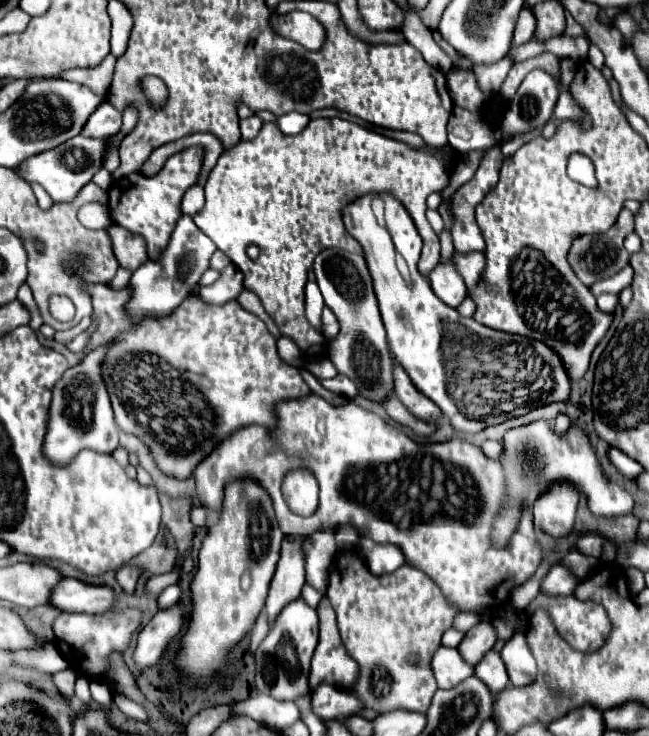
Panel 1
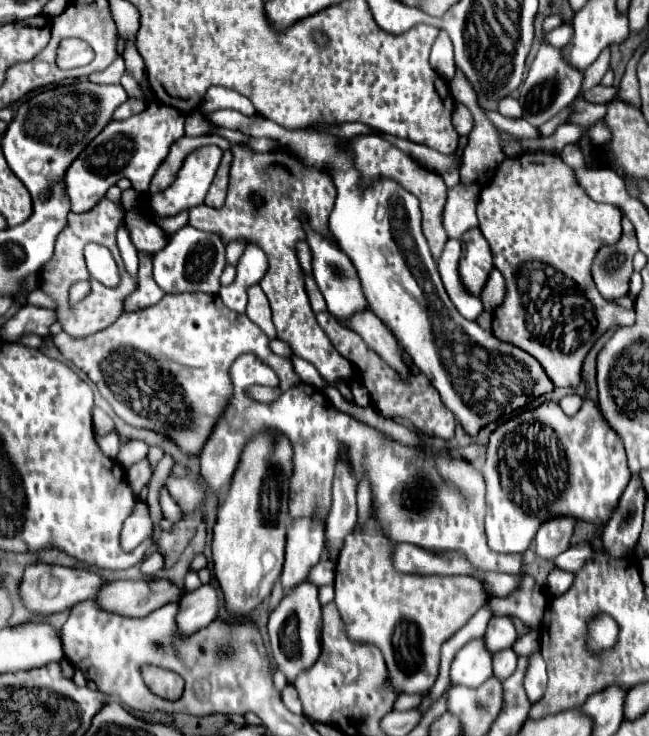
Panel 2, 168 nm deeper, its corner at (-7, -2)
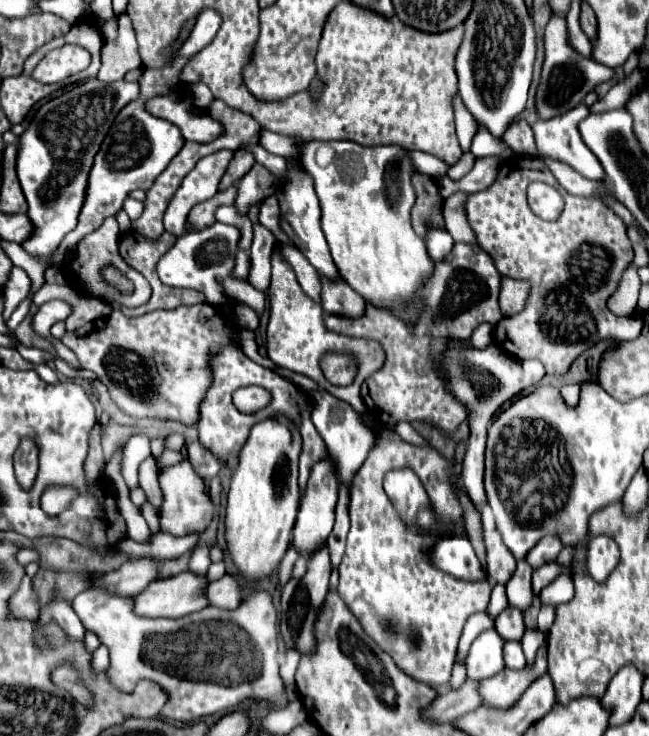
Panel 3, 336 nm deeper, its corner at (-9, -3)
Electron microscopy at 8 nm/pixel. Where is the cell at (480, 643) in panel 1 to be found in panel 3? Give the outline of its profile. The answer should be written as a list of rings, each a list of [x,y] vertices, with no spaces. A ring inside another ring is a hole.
[[[507,607],[497,619],[495,619],[495,629],[505,641],[521,641],[525,633],[525,621],[523,621],[523,611],[517,607]]]

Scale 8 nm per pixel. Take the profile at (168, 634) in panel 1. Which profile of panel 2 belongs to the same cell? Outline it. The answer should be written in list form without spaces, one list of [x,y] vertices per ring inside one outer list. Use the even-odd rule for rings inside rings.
[[[201,586],[195,592],[183,594],[179,602],[179,614],[177,614],[177,634],[181,638],[187,638],[215,618],[219,608],[219,592],[213,586]]]

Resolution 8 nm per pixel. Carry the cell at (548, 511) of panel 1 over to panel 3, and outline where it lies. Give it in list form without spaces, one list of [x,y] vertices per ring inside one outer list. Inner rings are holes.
[[[543,537],[543,539],[535,545],[535,549],[531,549],[531,551],[527,553],[527,563],[529,563],[533,569],[539,569],[541,565],[555,561],[561,549],[563,549],[563,545],[559,543],[559,539],[555,539],[555,537]]]

